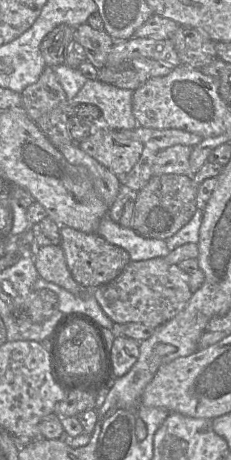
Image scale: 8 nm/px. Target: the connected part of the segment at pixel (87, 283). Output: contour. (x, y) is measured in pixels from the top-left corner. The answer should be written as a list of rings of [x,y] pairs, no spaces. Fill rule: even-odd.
[[[63,226],[60,228],[60,246],[73,279],[86,289],[95,289],[116,278],[131,261],[126,250],[107,242],[96,233],[84,233]]]

